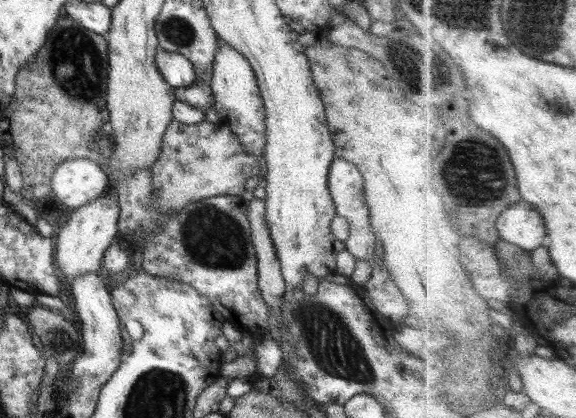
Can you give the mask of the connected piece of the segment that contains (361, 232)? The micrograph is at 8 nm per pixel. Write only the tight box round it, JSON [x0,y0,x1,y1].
[327,157,379,266]

